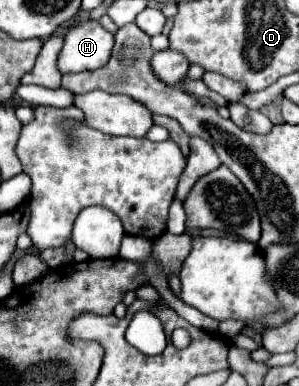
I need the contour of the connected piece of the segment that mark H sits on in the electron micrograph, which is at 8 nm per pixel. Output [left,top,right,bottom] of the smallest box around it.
[57,20,113,74]

